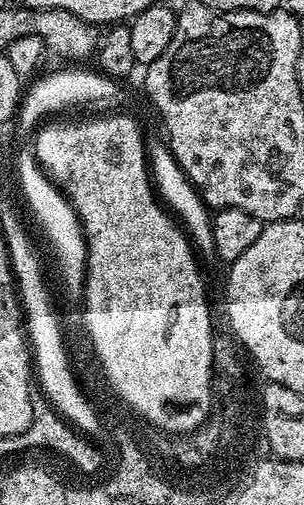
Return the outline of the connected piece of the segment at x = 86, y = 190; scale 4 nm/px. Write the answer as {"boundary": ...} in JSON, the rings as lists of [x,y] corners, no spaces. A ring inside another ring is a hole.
{"boundary":[[[94,115],[91,116],[91,121],[78,121],[75,125],[50,125],[47,129],[44,129],[45,127],[39,128],[33,138],[35,141],[32,143],[32,150],[39,165],[48,174],[50,181],[61,190],[66,200],[73,206],[81,221],[82,232],[85,234],[84,314],[90,318],[92,339],[97,341],[99,352],[97,364],[106,372],[109,384],[114,385],[117,389],[122,389],[123,395],[130,397],[130,401],[134,405],[138,405],[140,412],[146,413],[146,417],[150,417],[150,421],[173,425],[177,429],[190,429],[193,425],[198,425],[198,421],[202,421],[202,413],[206,413],[206,372],[210,365],[211,339],[206,325],[208,297],[206,297],[205,287],[202,286],[202,277],[198,274],[198,265],[194,262],[195,250],[192,248],[187,234],[181,228],[178,230],[170,222],[171,214],[156,200],[151,174],[148,172],[147,147],[144,144],[143,130],[138,130],[137,123],[130,117],[114,116],[118,115]]]}

